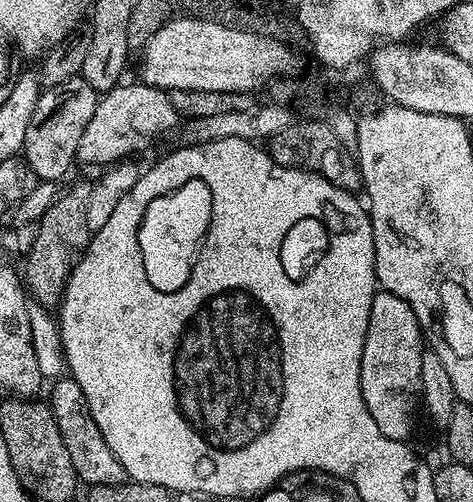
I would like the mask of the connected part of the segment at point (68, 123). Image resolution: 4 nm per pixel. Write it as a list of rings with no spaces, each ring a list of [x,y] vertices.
[[[76,77],[61,85],[44,88],[38,97],[31,124],[24,137],[23,158],[29,164],[39,181],[58,182],[75,163],[79,140],[83,130],[91,121],[99,93],[87,85],[83,78]]]

